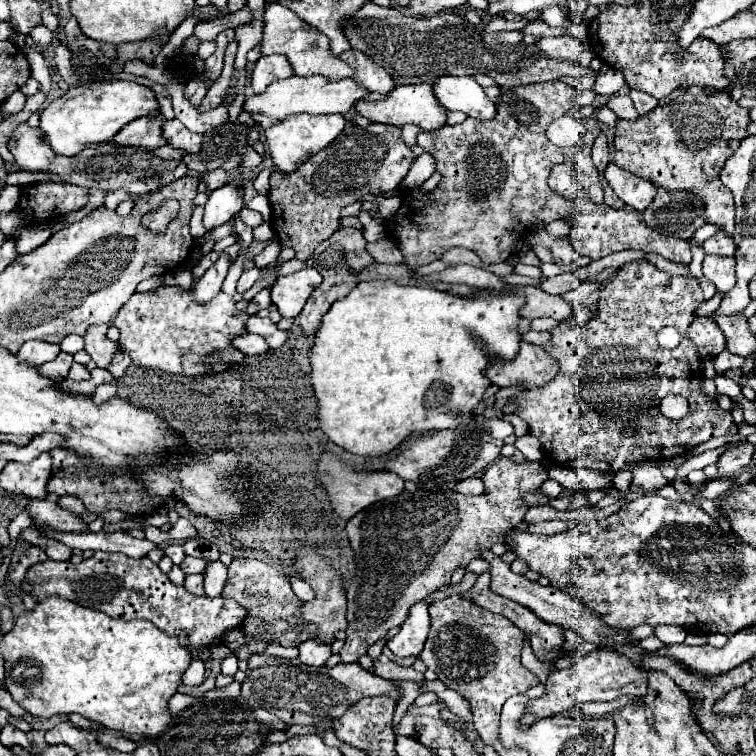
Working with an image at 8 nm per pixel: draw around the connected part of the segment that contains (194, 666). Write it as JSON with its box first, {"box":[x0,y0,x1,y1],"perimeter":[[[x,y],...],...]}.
{"box":[183,660,205,686],"perimeter":[[[193,660],[187,672],[183,674],[183,684],[187,686],[201,686],[205,680],[205,666],[201,660]]]}

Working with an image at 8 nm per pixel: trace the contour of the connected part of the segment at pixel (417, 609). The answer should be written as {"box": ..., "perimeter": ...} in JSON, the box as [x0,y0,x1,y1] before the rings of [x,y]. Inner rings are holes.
{"box":[387,602,429,656],"perimeter":[[[419,602],[411,608],[409,618],[401,624],[401,630],[397,636],[393,636],[387,642],[387,648],[399,656],[419,656],[423,650],[423,644],[429,634],[429,614],[427,614],[427,604]]]}

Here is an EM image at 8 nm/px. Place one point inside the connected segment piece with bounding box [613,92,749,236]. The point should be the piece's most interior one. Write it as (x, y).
(677, 147)

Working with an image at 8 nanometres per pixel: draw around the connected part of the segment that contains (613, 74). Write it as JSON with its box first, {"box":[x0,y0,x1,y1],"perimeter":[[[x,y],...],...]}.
{"box":[593,68,625,96],"perimeter":[[[609,68],[607,72],[603,72],[597,80],[595,80],[595,86],[593,86],[593,92],[595,94],[601,94],[601,96],[611,96],[611,94],[617,94],[621,88],[625,86],[625,78],[621,72]]]}

